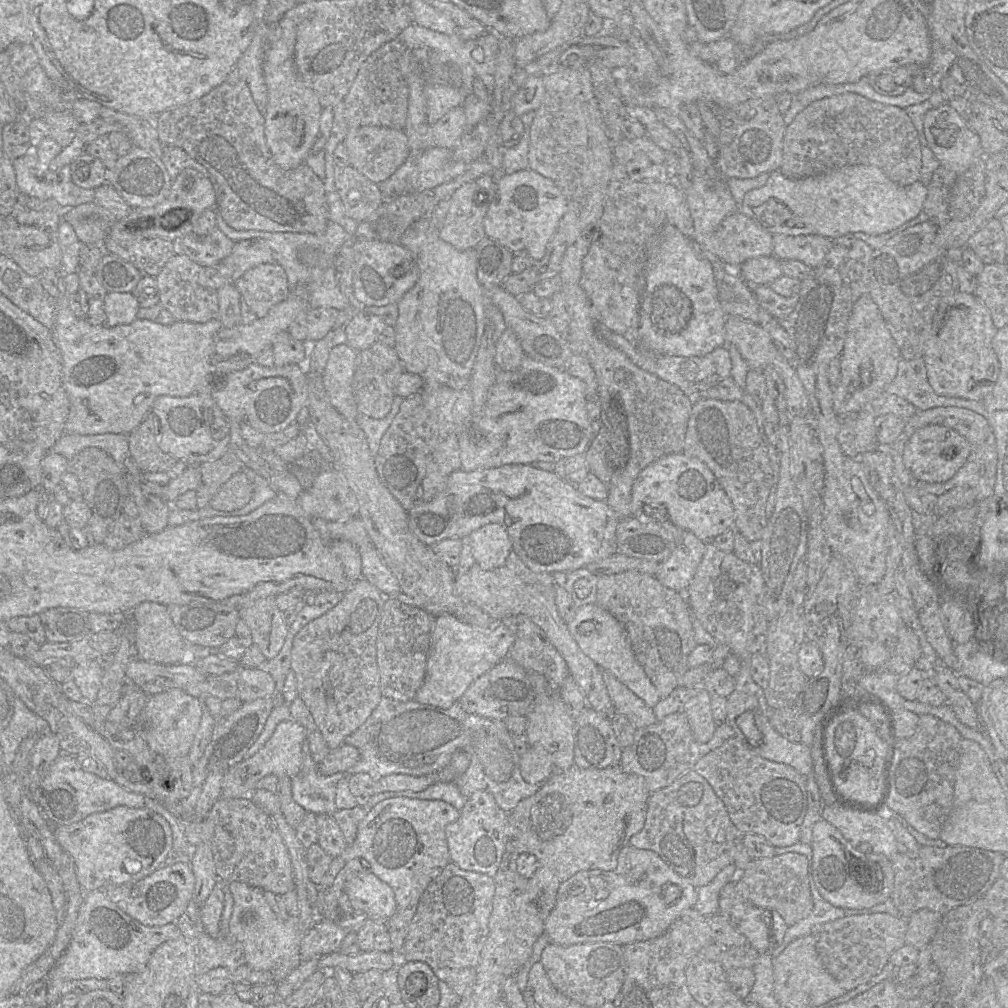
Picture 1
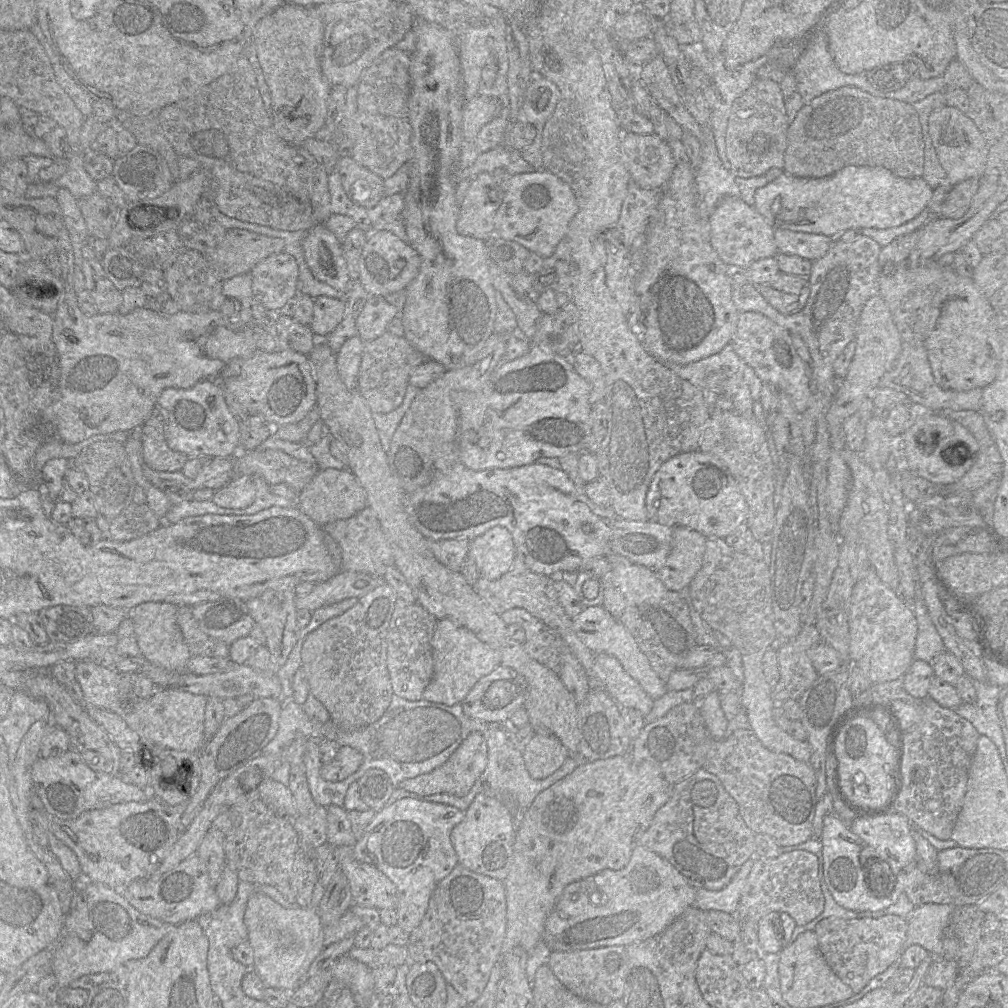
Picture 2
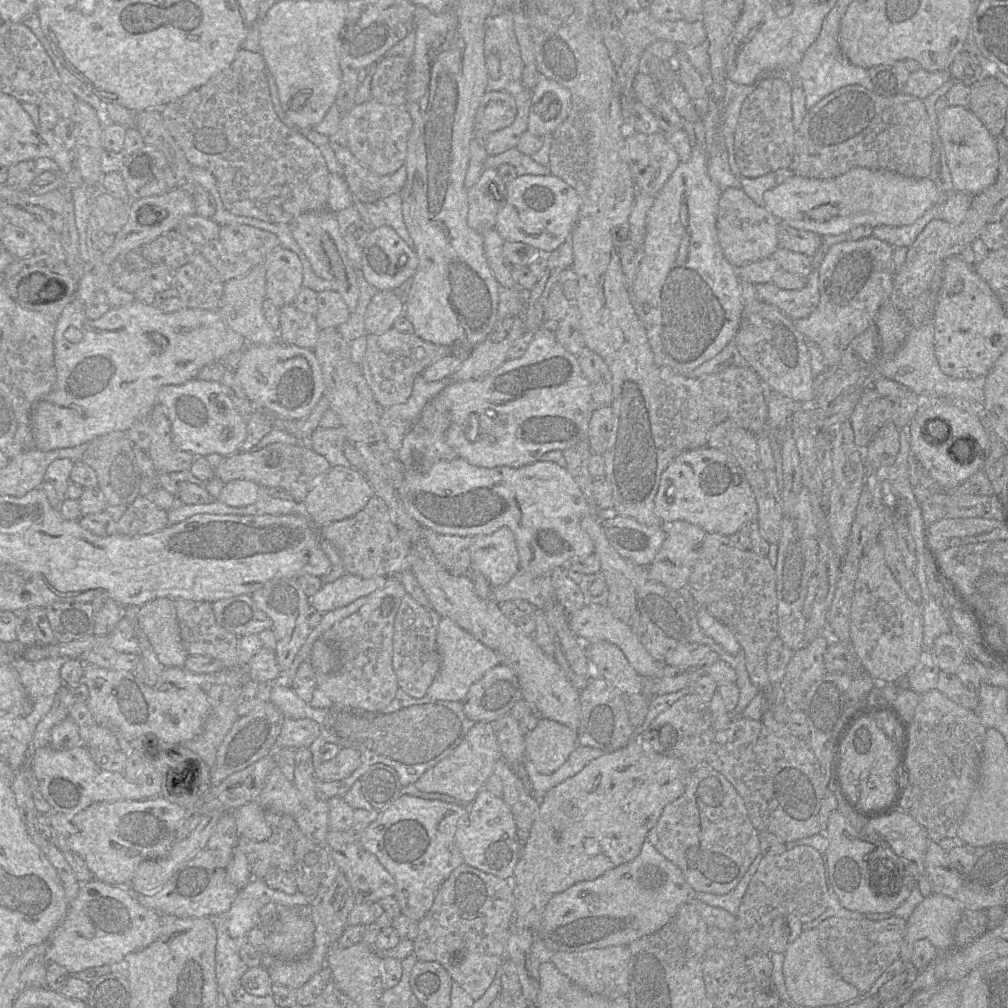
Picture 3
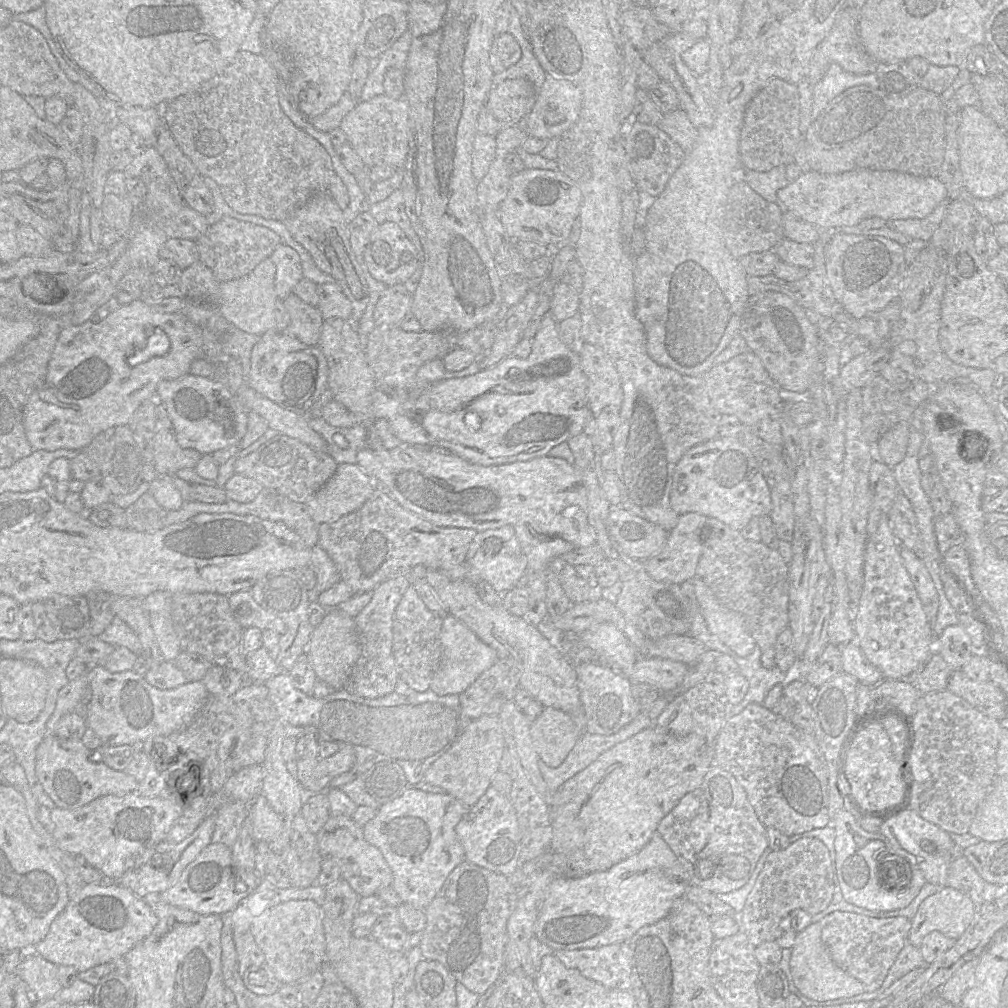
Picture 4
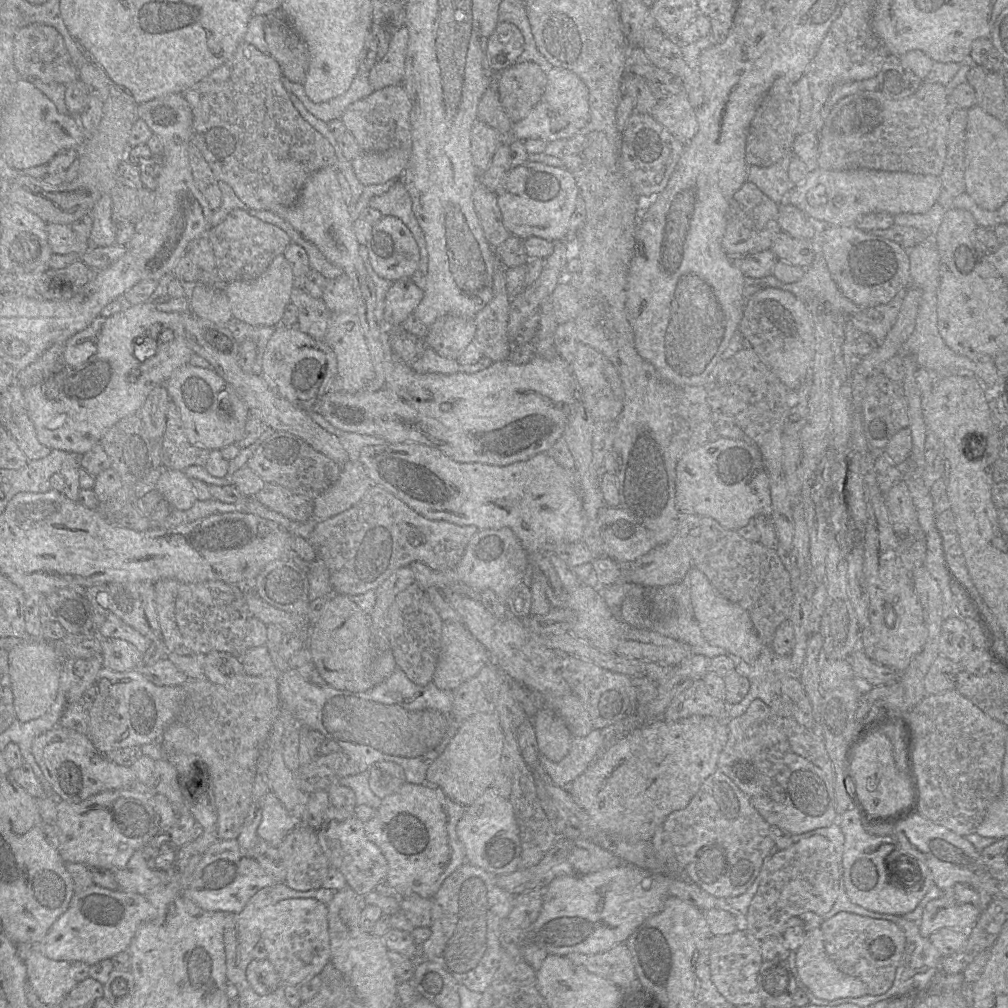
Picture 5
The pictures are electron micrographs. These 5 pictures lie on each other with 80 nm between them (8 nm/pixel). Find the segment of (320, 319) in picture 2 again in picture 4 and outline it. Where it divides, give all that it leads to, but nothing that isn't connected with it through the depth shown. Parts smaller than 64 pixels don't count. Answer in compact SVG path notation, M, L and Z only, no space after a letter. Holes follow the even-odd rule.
M338 283L318 285L318 307L323 320L340 318L350 320L351 303Z

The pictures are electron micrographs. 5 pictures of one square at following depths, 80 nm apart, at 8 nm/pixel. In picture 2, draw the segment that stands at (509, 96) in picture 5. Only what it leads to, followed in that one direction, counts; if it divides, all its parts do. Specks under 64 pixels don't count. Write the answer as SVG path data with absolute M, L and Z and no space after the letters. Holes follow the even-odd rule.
M475 95L472 100L467 101L463 109L462 130L465 141L473 141L479 131L502 110L502 103L499 99Z

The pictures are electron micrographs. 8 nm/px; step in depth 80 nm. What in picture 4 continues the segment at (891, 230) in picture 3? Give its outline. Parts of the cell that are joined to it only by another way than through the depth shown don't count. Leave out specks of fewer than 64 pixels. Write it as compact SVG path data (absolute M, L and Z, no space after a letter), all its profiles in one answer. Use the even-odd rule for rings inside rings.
M941 202L923 218L886 220L885 227L900 232L911 239L929 241L944 219L947 204Z

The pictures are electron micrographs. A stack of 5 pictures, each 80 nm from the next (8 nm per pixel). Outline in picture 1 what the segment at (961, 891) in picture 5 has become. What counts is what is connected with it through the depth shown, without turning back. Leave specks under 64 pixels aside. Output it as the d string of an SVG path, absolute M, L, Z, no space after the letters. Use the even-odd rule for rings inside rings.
M921 909L908 919L905 945L917 949L929 946L942 920L942 915L929 909Z

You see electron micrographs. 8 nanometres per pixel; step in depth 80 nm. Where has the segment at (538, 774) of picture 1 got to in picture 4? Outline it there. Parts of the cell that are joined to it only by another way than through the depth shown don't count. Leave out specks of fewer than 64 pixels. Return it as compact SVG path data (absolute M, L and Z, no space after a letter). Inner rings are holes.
M543 708L530 724L530 738L538 757L548 767L558 767L576 744L581 733L571 715Z

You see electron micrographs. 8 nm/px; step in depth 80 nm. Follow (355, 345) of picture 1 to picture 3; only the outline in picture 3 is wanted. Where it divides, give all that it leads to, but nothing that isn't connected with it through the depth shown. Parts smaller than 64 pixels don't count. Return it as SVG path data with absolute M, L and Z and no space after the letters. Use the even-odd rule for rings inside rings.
M393 290L377 291L364 314L367 334L381 334L392 328L394 321L404 314L404 308Z

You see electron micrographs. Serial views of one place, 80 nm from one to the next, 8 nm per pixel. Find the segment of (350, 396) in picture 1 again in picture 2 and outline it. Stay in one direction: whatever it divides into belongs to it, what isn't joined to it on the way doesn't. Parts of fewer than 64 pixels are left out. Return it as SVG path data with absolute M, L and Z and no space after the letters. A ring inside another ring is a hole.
M355 335L347 340L336 354L337 371L348 390L357 389L364 341Z

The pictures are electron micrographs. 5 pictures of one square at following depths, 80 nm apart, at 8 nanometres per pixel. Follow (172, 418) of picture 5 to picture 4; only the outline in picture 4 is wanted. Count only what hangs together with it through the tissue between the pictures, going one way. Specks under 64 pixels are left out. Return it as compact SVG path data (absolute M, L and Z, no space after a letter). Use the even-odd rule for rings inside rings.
M157 403L153 465L159 475L174 475L185 468L194 468L203 456L194 449L182 448L177 440L166 407Z

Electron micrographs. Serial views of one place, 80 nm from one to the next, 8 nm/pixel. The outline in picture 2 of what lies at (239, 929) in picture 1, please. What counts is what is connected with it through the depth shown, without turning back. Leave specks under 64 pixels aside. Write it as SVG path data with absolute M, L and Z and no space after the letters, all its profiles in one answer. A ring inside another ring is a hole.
M254 892L247 901L244 914L244 923L247 927L247 942L254 952L254 964L250 970L255 971L266 987L285 991L294 991L307 978L308 970L315 958L324 949L323 925L317 909L311 907L284 908L268 896Z

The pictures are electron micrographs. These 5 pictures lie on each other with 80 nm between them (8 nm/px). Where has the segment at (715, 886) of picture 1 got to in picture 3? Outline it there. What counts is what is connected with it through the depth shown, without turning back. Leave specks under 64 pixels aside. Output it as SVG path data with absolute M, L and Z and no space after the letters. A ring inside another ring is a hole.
M759 853L738 885L729 893L723 895L711 893L695 893L695 898L710 906L722 908L735 916L739 910L739 906L743 896L746 893L749 882L757 871L762 858L764 858L764 855Z

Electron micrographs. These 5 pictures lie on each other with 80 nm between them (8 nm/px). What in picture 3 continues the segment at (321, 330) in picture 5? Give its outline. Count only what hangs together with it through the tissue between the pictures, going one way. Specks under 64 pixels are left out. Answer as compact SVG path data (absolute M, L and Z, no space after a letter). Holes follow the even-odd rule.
M294 304L280 309L279 341L305 349L313 349L319 337L320 328L314 315L298 310Z

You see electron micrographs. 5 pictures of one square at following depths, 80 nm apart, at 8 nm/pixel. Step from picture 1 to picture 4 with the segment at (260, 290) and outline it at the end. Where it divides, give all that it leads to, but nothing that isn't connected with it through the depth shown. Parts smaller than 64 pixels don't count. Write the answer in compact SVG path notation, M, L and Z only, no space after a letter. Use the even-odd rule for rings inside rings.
M284 243L277 246L270 259L276 268L275 292L283 301L303 278L301 259L296 250Z

